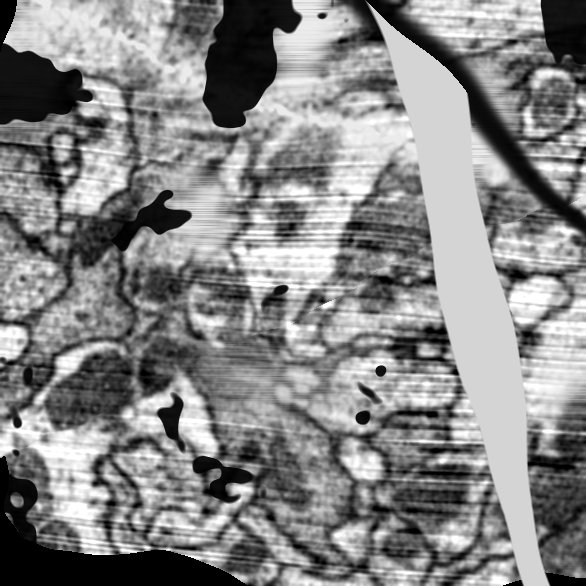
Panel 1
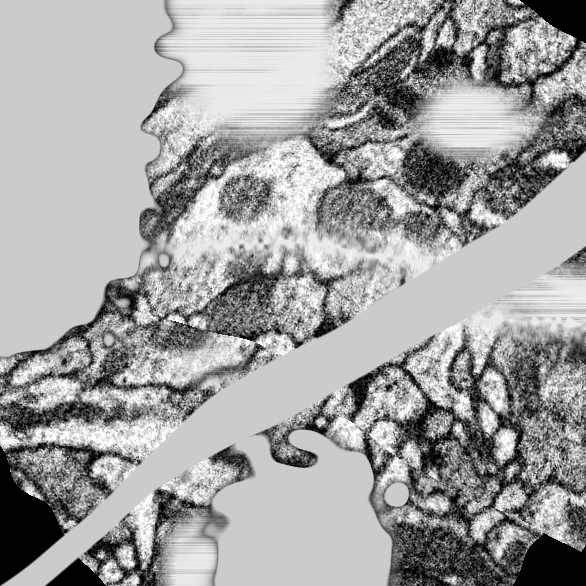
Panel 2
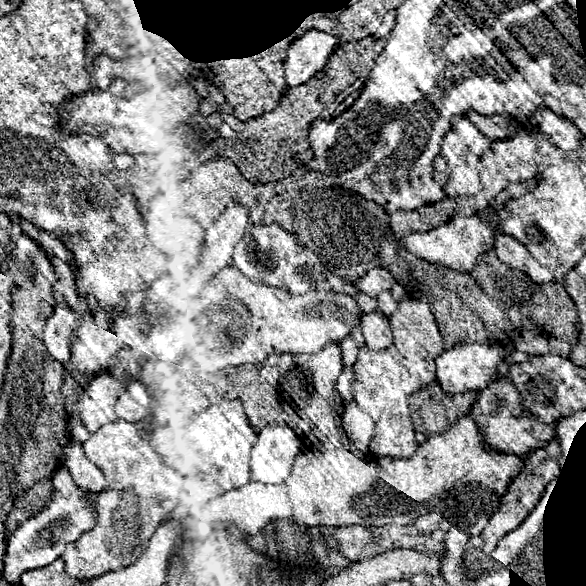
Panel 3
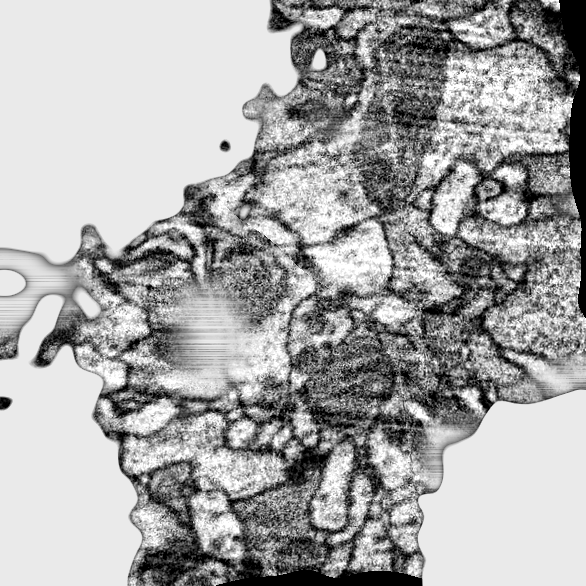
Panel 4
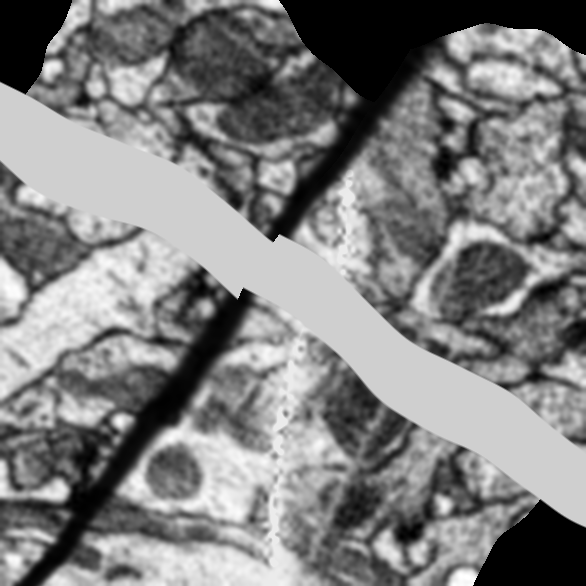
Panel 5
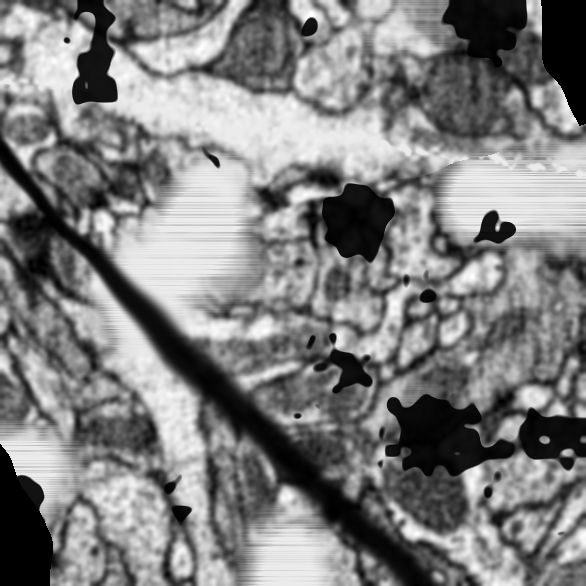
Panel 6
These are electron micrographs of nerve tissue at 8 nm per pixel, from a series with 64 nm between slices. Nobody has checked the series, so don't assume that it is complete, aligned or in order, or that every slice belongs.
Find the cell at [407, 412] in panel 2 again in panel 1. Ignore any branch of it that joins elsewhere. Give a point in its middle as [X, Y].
[362, 342]

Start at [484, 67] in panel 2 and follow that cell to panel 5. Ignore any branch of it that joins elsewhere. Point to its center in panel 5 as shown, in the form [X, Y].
[440, 504]

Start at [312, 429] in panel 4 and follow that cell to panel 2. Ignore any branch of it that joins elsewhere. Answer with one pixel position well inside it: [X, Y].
[492, 388]

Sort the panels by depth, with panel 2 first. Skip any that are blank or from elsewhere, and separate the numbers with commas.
2, 5, 6, 1, 3, 4

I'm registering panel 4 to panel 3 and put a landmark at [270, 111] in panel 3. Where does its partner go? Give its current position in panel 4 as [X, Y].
[494, 338]

